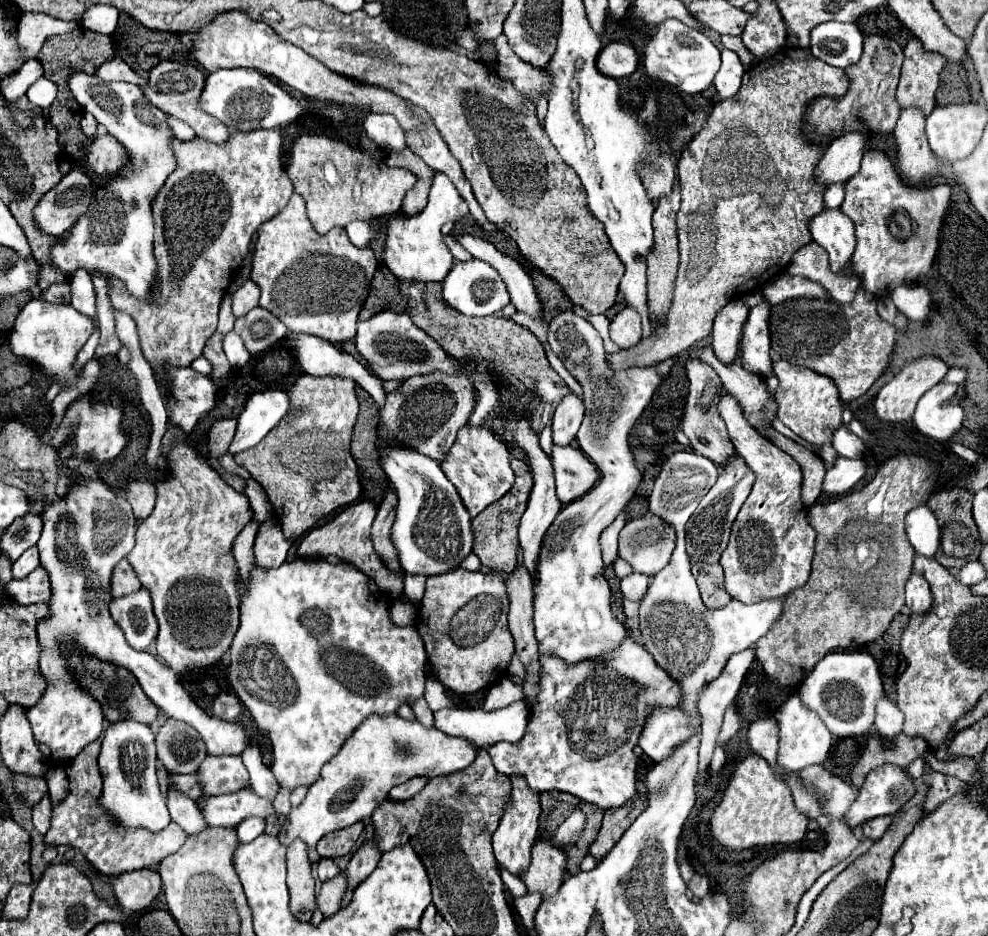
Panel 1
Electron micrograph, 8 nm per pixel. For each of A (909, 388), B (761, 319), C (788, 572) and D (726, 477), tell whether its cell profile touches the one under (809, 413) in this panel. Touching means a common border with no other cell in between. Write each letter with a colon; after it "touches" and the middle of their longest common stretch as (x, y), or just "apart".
A: apart
B: touches (772, 366)
C: apart
D: apart

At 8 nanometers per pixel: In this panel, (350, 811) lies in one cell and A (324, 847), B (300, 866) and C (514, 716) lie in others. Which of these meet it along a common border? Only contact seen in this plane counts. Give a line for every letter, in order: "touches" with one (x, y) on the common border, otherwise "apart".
A: touches (334, 831)
B: touches (306, 847)
C: touches (455, 736)

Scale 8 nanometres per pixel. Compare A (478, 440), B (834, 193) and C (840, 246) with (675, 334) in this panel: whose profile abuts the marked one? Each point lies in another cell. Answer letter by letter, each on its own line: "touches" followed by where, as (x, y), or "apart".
A: apart
B: touches (823, 197)
C: touches (808, 224)

